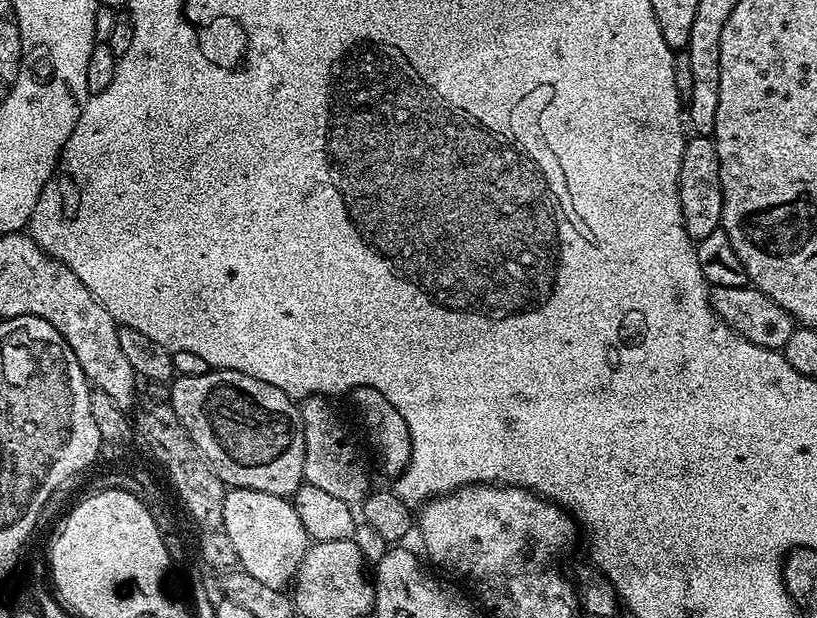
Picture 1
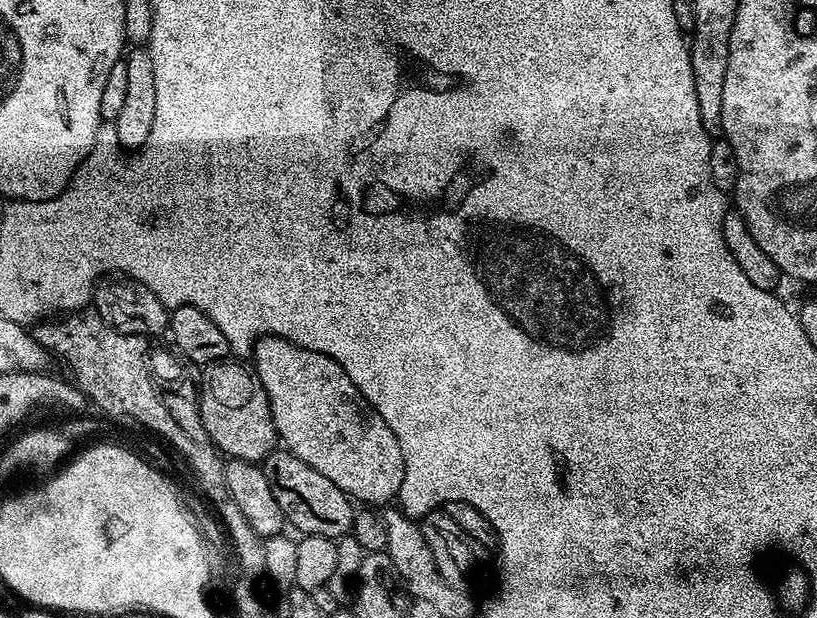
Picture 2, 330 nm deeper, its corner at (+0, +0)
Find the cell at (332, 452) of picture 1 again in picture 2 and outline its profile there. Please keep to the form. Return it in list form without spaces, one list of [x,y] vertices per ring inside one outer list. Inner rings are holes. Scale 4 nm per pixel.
[[[261,336],[250,356],[256,359],[254,374],[268,395],[270,414],[279,443],[287,451],[302,458],[306,466],[314,466],[318,474],[330,478],[330,482],[334,482],[334,486],[338,486],[338,490],[342,490],[353,501],[361,500],[364,506],[391,505],[399,497],[404,477],[402,446],[398,446],[394,430],[382,422],[382,414],[371,408],[366,398],[362,398],[358,386],[350,382],[346,370],[342,370],[342,366],[338,366],[338,362],[326,354],[306,350],[277,336]]]

